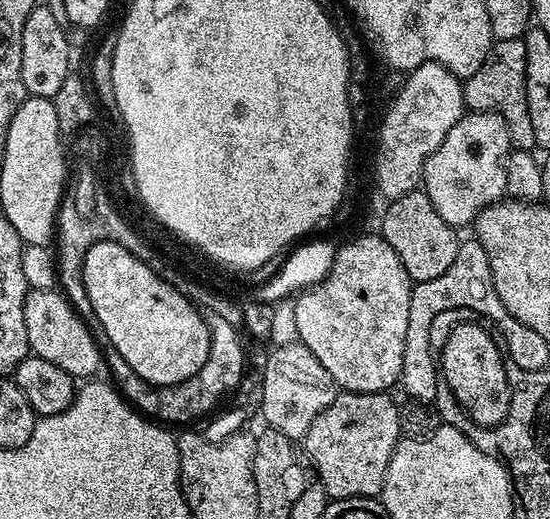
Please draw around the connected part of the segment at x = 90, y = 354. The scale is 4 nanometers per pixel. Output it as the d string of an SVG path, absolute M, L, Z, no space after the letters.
M30 288L25 296L23 318L27 322L27 338L32 355L47 358L47 362L59 366L59 370L67 370L67 374L74 378L93 378L98 375L97 367L102 367L103 357L93 339L93 333L85 321L79 319L76 310L69 304L69 299L57 288Z

